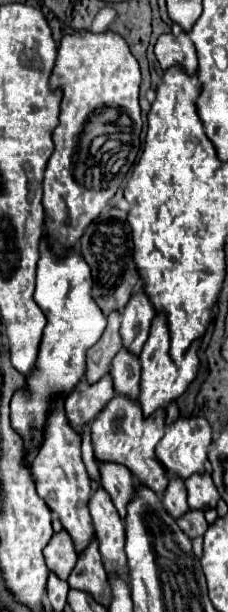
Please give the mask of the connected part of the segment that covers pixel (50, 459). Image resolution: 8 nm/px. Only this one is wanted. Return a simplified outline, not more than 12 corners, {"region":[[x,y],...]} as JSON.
{"region":[[64,400],[52,402],[32,462],[38,496],[76,552],[94,538],[92,484]]}

